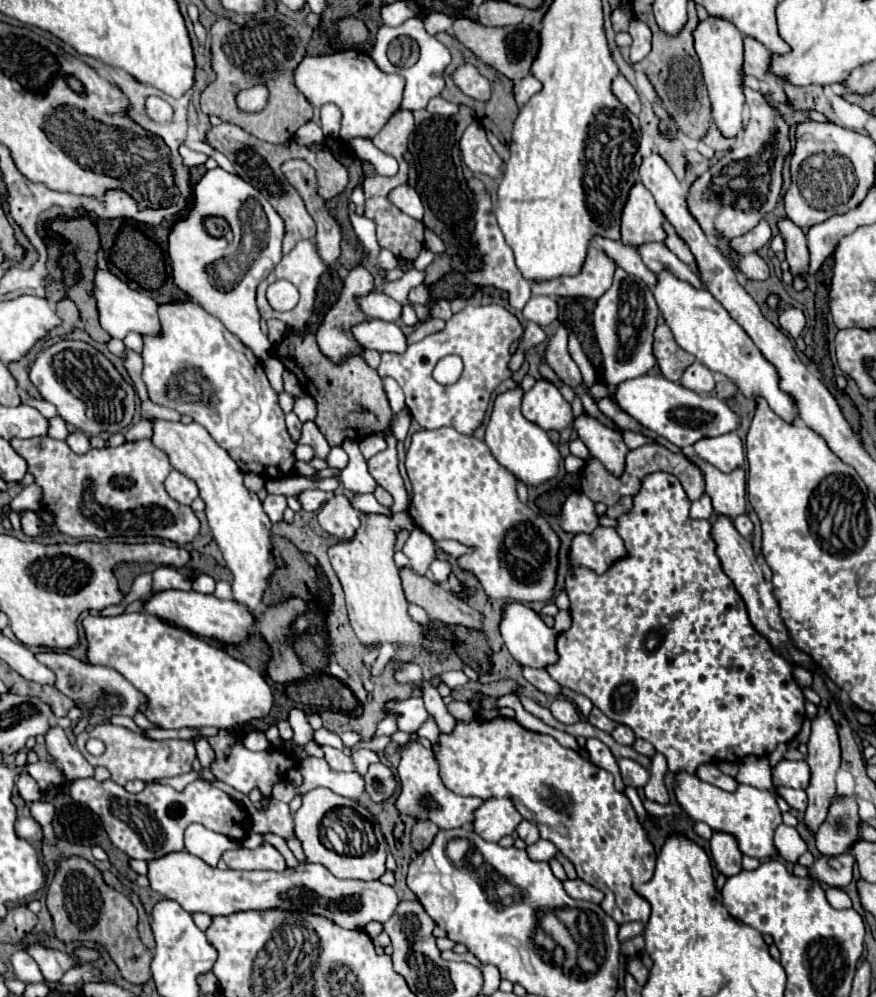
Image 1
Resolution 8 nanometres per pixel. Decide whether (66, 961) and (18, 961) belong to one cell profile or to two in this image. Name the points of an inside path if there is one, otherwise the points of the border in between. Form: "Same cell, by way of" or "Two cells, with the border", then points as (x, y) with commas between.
Two cells, with the border (25, 947), (27, 953), (33, 957), (40, 967), (46, 983)

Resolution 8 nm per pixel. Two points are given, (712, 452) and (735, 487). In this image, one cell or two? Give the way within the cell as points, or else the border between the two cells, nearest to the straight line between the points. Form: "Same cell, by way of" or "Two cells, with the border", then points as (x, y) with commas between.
Two cells, with the border (693, 454), (699, 456), (703, 461), (714, 465), (723, 473), (732, 473), (735, 469), (747, 469)

